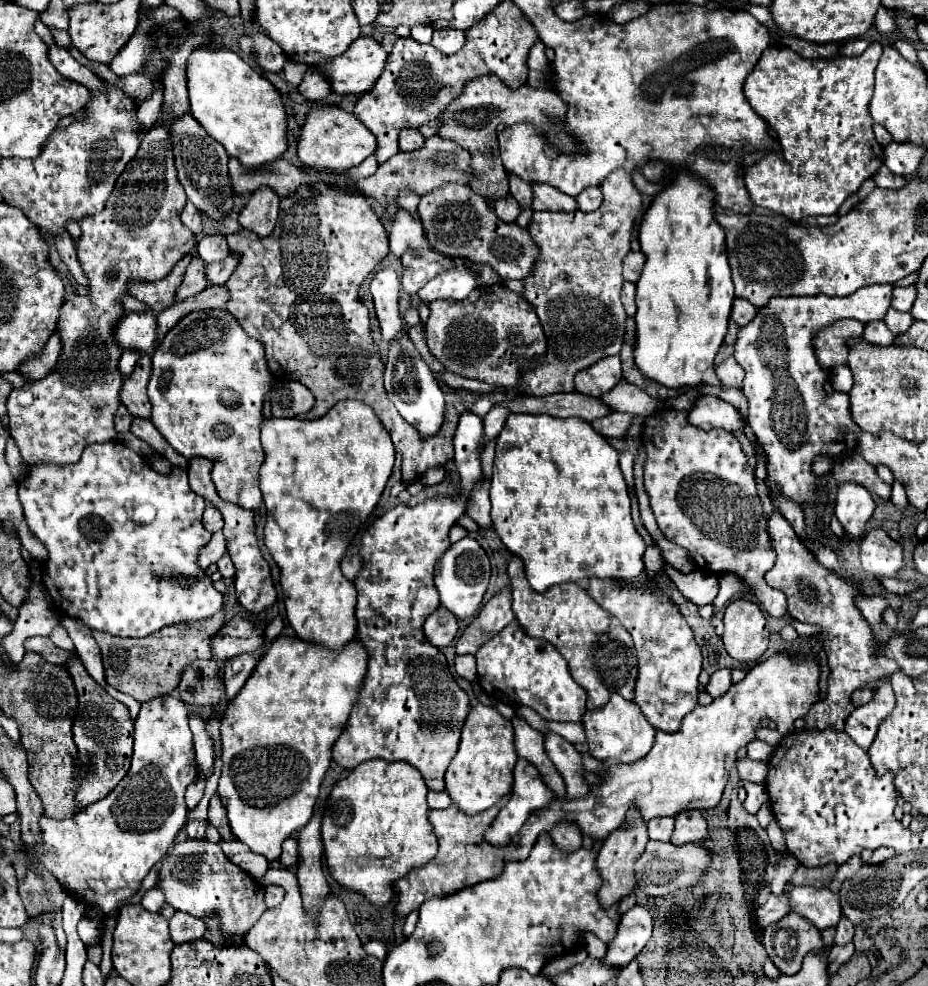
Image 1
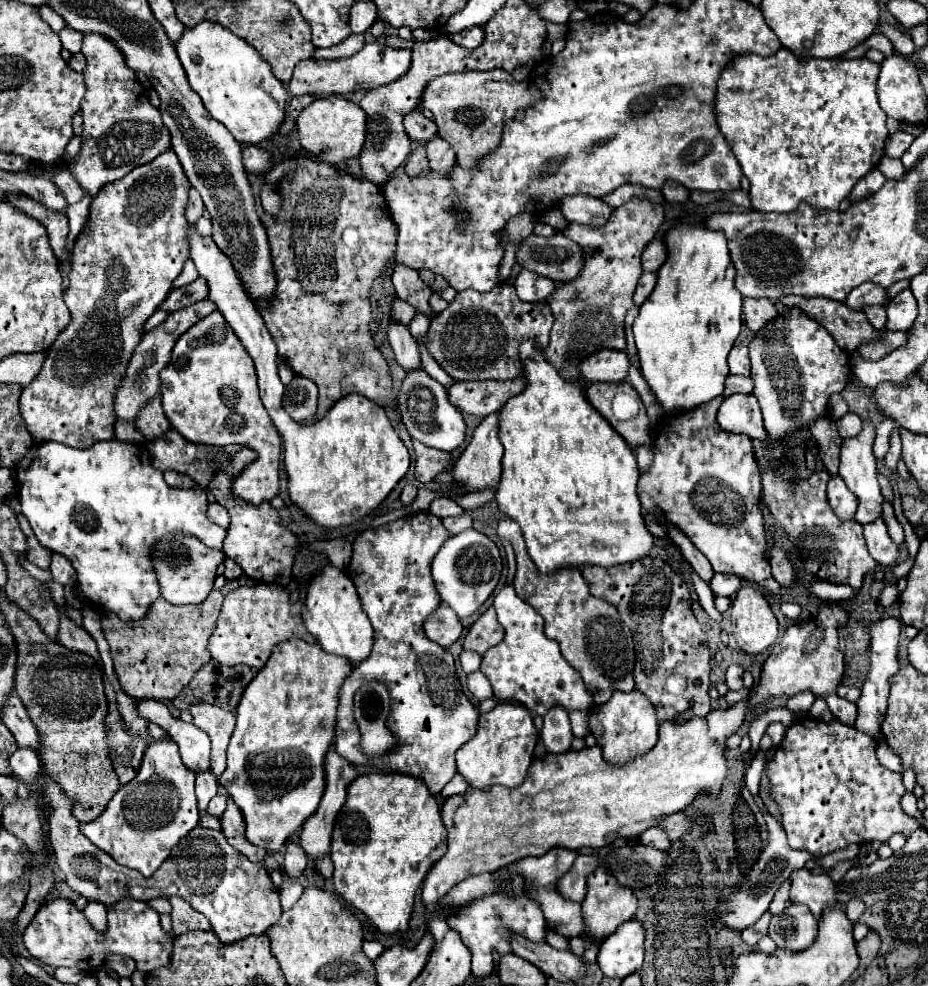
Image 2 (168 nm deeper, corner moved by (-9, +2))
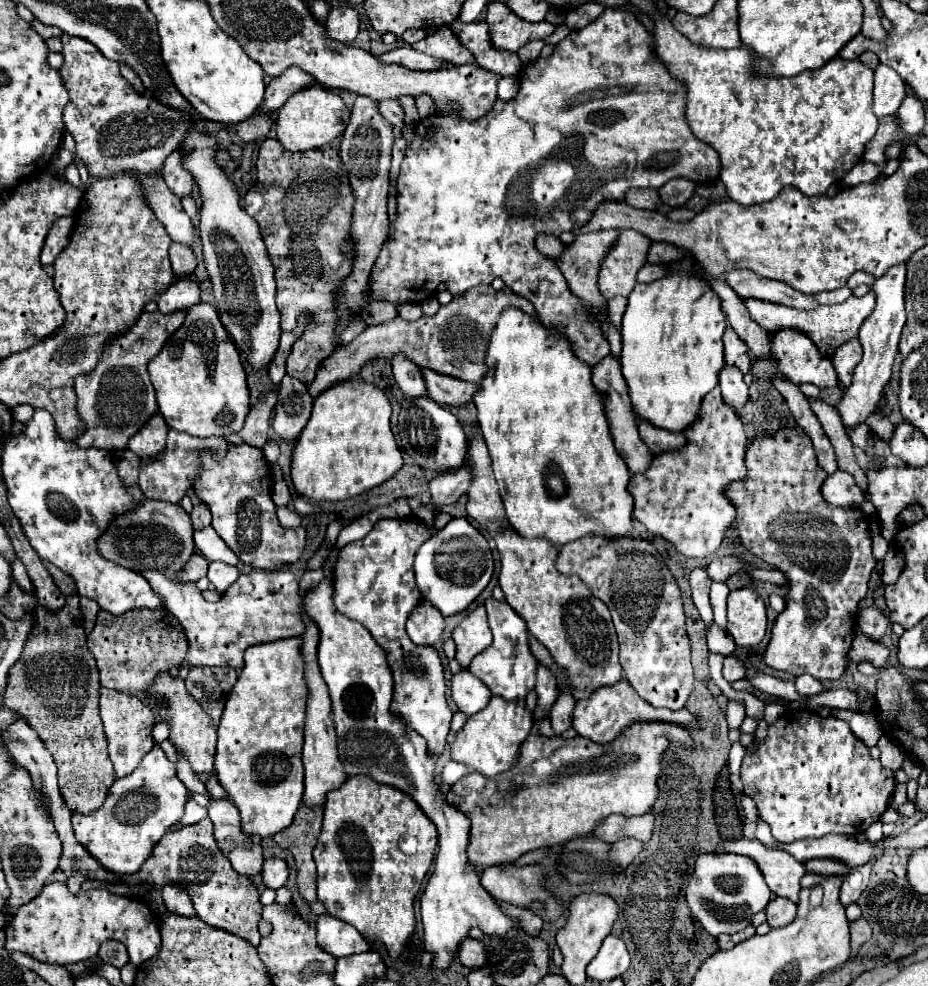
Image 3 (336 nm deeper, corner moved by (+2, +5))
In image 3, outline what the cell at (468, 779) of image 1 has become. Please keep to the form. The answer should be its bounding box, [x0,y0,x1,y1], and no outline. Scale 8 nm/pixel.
[451,696,533,778]

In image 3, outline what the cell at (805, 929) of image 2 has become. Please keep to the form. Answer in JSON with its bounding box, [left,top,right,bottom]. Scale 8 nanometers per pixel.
[767,898,797,928]

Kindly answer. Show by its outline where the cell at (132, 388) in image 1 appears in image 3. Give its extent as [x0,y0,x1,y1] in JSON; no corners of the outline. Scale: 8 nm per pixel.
[127,412,169,460]

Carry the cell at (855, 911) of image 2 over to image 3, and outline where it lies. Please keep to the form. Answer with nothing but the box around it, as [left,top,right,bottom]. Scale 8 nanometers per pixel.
[839,860,873,906]

